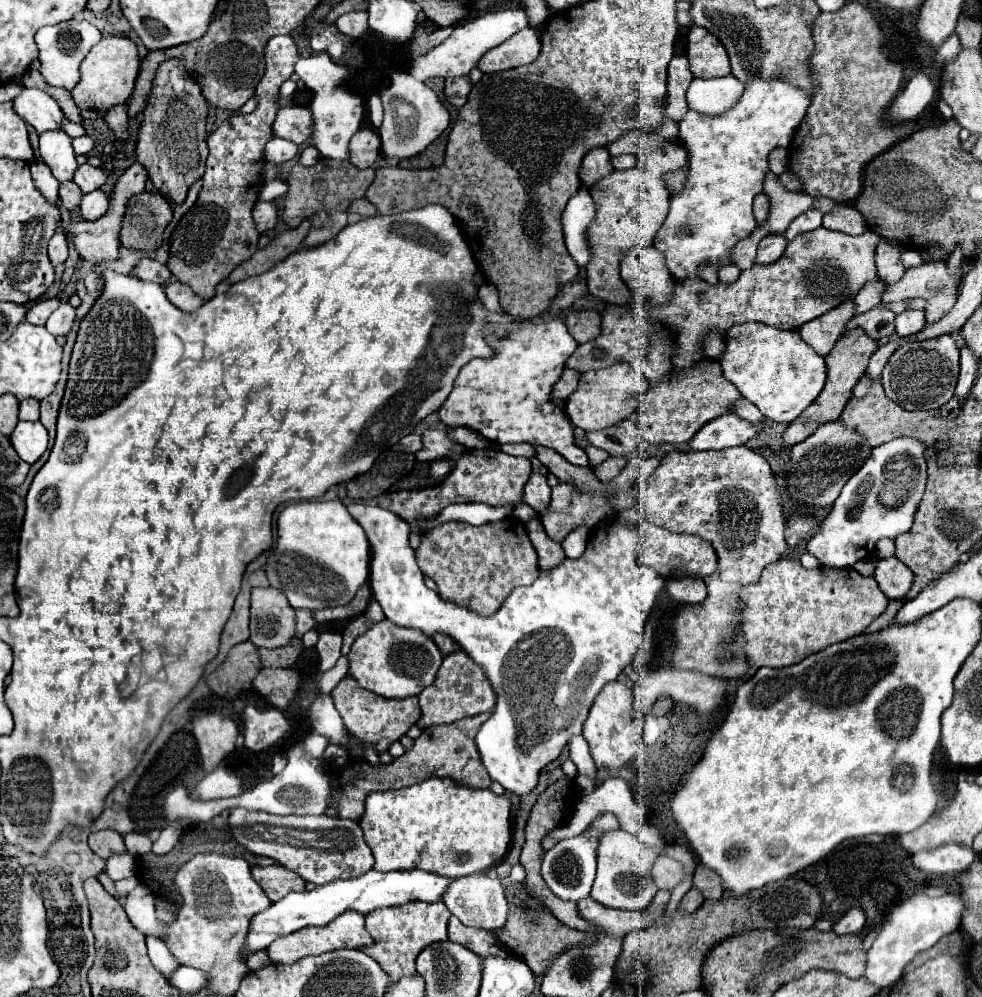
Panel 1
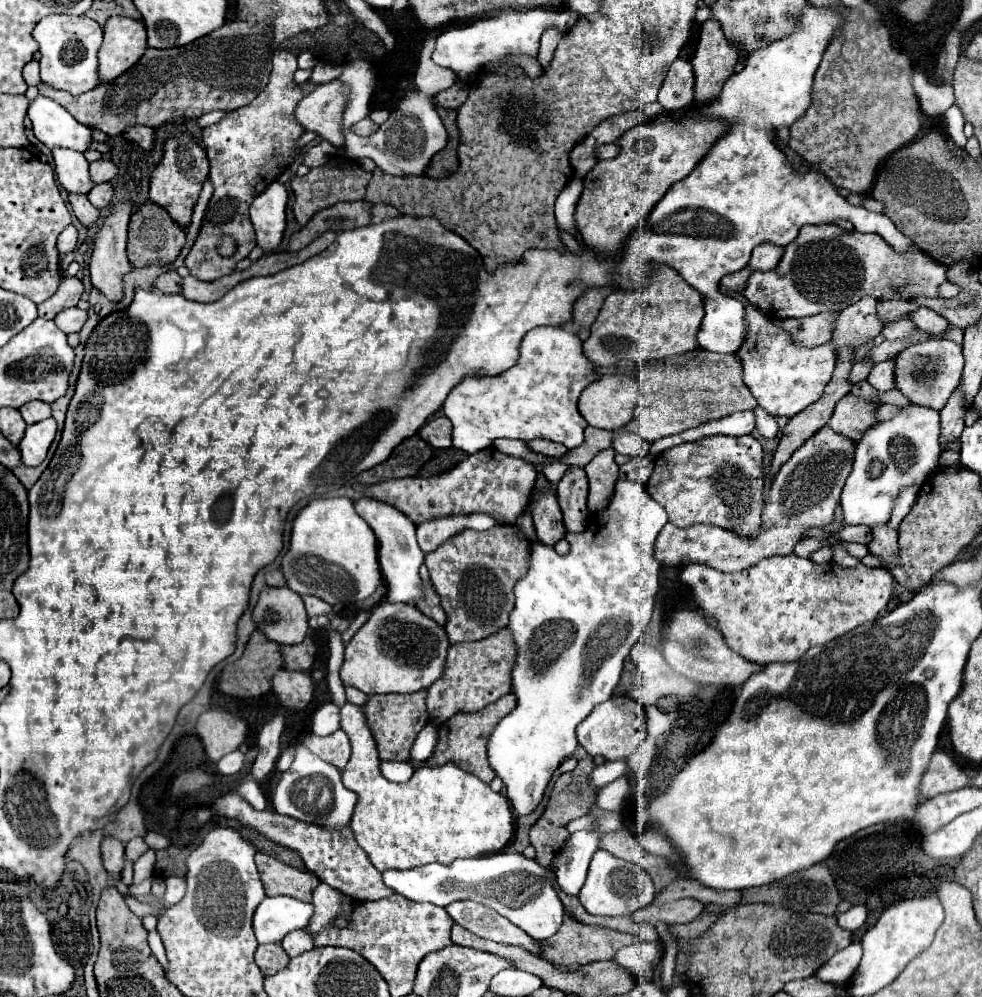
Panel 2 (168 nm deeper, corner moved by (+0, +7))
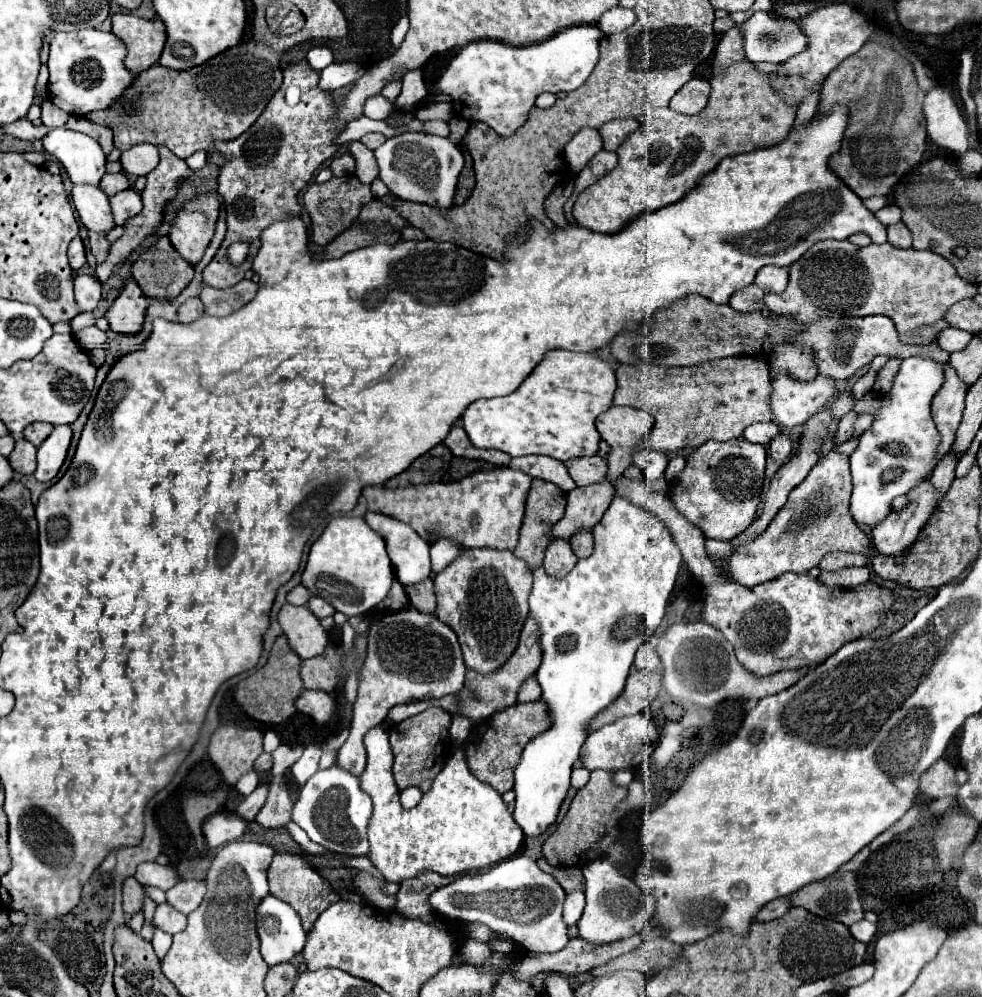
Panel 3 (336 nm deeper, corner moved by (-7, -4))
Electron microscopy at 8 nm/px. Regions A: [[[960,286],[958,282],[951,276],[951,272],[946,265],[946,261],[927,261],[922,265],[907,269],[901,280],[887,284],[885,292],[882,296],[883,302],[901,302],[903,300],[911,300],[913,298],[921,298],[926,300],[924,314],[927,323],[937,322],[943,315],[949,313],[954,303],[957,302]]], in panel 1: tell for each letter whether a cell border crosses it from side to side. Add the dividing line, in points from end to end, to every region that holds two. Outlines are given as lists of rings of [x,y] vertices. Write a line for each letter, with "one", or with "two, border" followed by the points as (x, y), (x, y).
A: one

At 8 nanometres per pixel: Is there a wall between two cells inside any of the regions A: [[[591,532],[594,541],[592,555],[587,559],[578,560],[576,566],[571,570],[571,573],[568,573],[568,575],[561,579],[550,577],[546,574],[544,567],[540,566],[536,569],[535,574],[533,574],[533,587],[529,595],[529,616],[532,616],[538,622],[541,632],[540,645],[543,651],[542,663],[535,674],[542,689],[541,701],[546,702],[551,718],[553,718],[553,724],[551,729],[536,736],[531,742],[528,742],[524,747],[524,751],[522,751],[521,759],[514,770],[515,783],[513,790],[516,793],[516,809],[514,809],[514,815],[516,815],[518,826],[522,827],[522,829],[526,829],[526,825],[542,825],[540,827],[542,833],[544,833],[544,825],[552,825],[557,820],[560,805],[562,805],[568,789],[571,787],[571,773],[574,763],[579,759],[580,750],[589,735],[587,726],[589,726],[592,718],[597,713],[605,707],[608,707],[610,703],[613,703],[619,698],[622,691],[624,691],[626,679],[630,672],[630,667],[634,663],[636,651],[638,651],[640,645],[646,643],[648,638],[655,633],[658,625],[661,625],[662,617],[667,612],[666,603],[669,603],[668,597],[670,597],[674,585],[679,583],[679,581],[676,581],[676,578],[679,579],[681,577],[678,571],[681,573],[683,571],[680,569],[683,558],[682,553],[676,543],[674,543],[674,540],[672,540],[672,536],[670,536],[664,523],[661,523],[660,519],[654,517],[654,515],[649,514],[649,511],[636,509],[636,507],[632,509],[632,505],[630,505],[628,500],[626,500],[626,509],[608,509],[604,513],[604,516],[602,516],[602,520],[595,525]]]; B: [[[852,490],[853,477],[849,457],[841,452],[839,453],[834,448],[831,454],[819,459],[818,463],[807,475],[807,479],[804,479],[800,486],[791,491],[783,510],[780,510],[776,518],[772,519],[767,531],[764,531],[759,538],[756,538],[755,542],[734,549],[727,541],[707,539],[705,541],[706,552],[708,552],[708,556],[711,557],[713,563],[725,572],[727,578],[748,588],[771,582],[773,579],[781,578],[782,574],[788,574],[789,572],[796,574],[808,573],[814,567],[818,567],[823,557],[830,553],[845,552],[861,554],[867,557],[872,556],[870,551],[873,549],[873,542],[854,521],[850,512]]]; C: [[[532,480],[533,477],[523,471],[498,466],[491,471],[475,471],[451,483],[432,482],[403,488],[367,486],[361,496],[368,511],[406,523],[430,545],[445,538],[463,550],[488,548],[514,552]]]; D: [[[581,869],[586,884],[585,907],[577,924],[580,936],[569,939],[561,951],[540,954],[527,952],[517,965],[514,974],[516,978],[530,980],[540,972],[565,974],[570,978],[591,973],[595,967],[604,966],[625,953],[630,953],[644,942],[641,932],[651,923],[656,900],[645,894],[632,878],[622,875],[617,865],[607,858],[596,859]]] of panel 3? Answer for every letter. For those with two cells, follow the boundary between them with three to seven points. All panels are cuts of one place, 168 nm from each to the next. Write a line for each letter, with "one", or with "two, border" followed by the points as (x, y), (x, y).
A: one
B: one
C: one
D: two, border (640, 934), (636, 933), (630, 937), (604, 945), (592, 945), (579, 937)

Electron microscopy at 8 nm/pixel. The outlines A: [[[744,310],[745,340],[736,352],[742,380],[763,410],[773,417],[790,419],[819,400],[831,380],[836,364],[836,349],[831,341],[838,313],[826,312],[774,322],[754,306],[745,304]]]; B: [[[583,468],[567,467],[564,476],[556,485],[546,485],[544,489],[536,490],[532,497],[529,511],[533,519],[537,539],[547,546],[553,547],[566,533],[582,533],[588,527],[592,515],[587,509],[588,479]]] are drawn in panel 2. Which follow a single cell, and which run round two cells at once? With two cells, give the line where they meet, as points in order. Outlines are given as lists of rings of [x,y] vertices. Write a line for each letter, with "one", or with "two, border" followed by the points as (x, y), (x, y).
A: two, border (775, 322), (786, 329), (794, 341), (804, 347), (813, 347), (830, 342)
B: two, border (554, 485), (556, 500), (561, 510), (562, 524), (566, 532)

